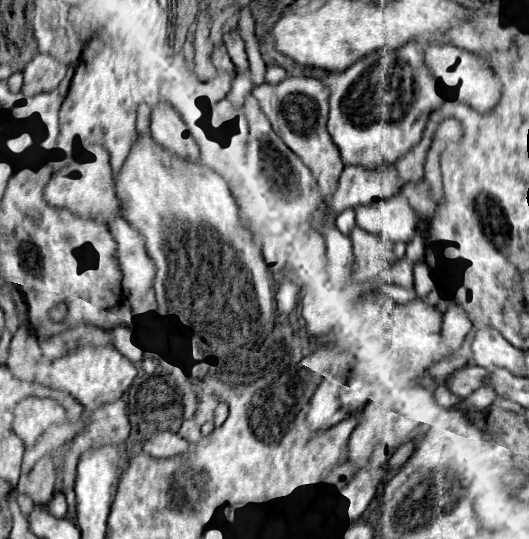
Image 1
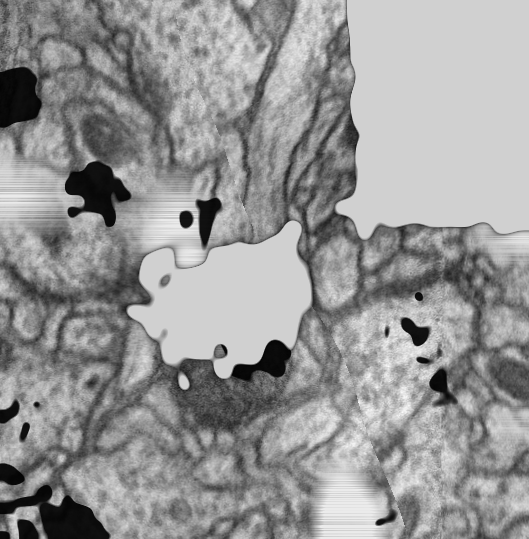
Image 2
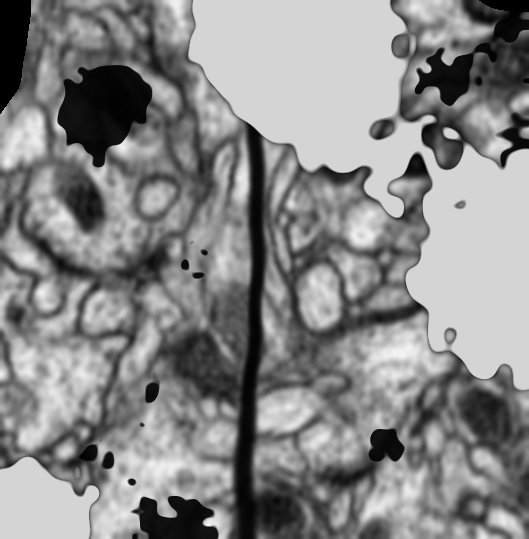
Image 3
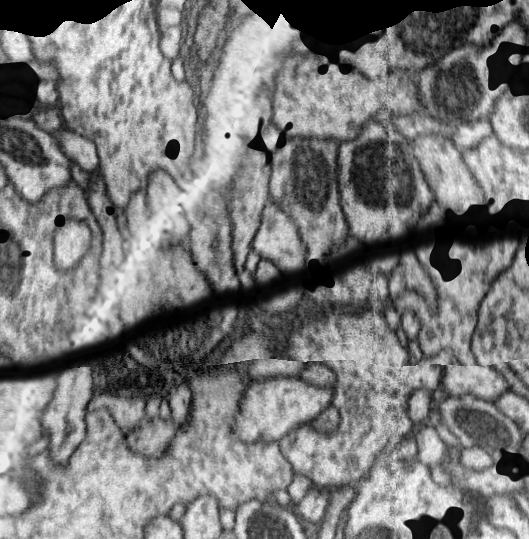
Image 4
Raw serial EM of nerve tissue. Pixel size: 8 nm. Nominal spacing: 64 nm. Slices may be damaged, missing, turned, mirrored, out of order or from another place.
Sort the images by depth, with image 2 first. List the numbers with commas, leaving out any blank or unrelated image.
2, 3, 4, 1

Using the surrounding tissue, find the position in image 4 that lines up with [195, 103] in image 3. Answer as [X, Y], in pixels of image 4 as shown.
[107, 155]

